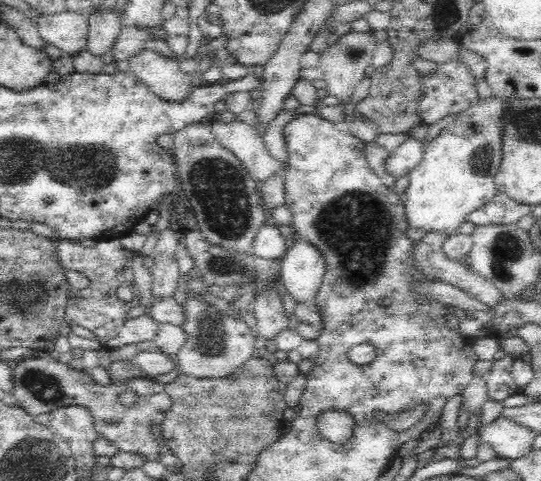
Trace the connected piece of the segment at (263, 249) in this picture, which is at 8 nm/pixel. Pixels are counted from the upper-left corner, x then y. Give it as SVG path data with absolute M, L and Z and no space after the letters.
M272 219L264 221L256 233L252 254L263 259L280 259L288 250L286 238Z

